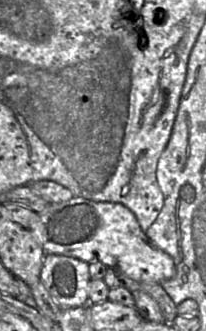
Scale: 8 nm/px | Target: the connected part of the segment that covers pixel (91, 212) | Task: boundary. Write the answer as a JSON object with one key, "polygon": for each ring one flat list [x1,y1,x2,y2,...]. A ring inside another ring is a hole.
{"polygon":[[76,196,65,202,49,203,38,215,30,231,46,254,73,257,86,263,100,262,108,268,119,269,137,282,161,283,172,278,176,273,172,258,145,235,134,213,121,203,94,202]]}

